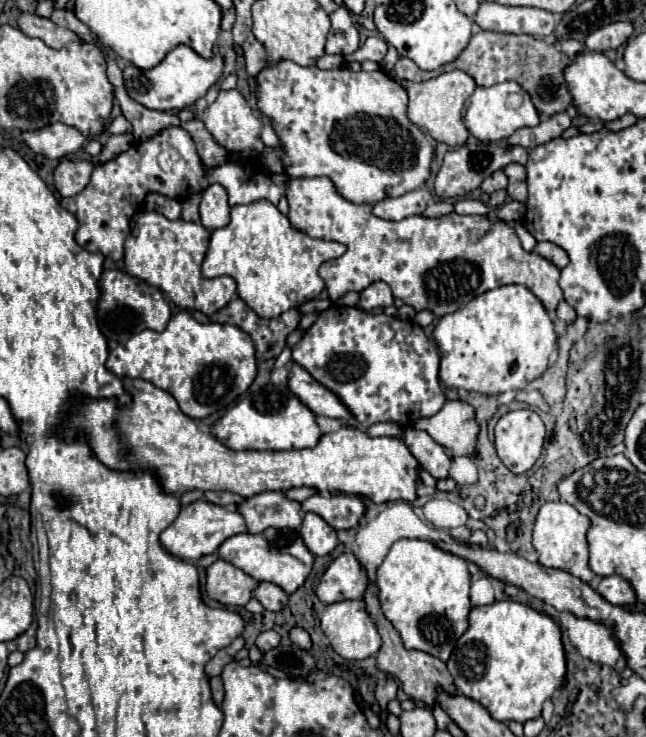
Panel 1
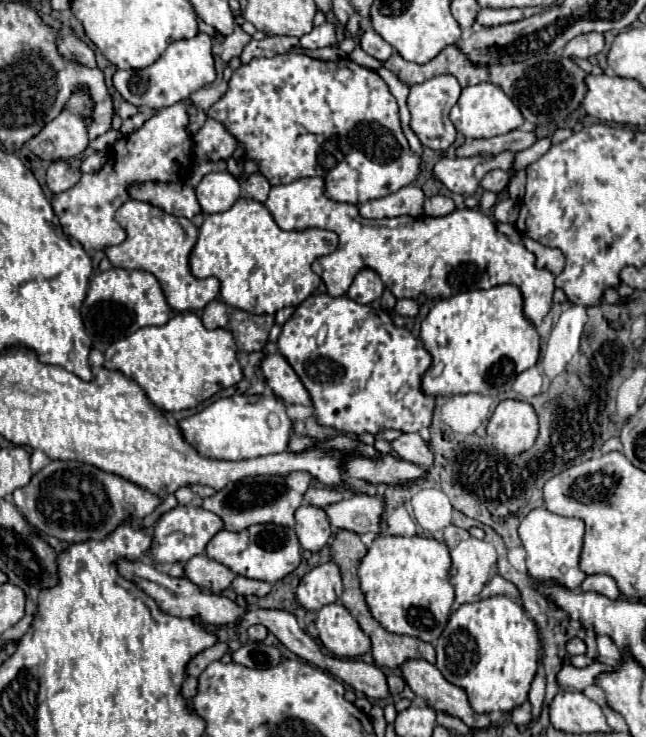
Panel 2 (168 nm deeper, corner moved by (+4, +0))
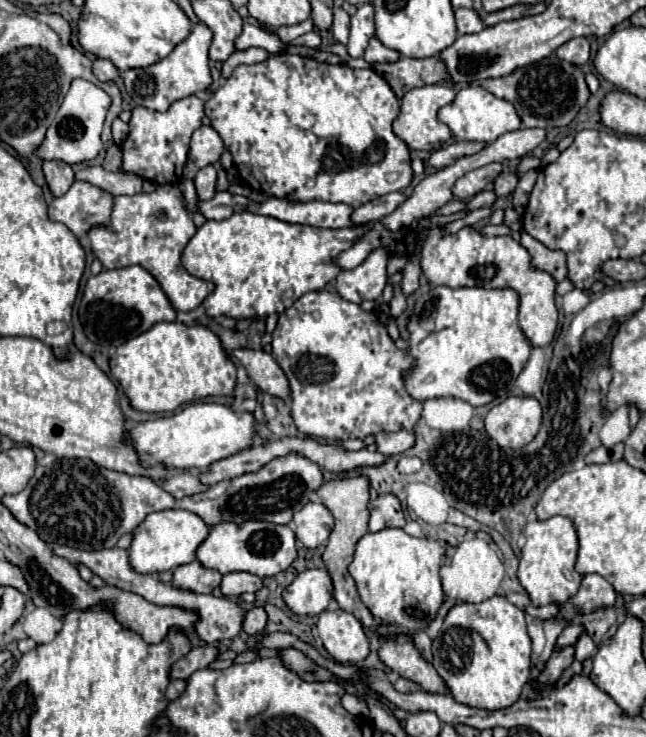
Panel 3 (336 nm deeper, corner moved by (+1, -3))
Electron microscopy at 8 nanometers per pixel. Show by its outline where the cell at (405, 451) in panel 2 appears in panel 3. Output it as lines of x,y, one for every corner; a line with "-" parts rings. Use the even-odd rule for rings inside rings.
404,429
398,433
382,431
382,433
374,435
374,441
376,441
376,447
382,455
398,455
414,445
414,433
404,431

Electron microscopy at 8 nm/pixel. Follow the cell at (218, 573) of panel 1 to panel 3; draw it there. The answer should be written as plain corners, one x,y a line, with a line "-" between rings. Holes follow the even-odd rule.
198,561
176,567
172,577
172,585
178,585
178,589
190,589
194,593
212,593
220,581
222,575
218,571
206,569

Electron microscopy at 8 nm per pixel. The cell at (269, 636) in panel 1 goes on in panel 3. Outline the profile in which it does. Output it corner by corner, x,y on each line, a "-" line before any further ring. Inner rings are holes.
252,607
252,609
248,609
248,611
246,611
246,615
244,615
242,629
244,629
248,635
262,633
262,629
264,629
266,621
268,621
268,617
266,617
264,607

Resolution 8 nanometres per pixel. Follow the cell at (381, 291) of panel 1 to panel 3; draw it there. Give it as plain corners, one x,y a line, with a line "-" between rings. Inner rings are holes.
382,247
374,249
366,261
362,261
352,271
342,271
336,277
336,291
342,299
352,303
362,303
364,299
378,301
386,287
386,263
390,253

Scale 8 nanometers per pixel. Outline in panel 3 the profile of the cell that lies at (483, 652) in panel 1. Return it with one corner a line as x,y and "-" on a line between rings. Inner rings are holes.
496,595
478,605
472,605
472,603
454,605
442,623
438,637
432,641
432,653
434,653
432,665
448,685
452,697
458,703
464,703
470,707
480,707
480,709
510,707
514,701
518,701
522,687
530,681
532,643
526,633
524,611
512,605
506,597

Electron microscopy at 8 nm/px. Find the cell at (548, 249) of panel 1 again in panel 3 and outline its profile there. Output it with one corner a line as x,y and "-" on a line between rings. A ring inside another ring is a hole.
526,231
520,233
522,239
520,243
528,249
530,257
532,257
532,269
542,269
546,273
550,273
556,281
566,279
566,255
560,249
548,249
544,247
540,241
536,241
534,237
530,237

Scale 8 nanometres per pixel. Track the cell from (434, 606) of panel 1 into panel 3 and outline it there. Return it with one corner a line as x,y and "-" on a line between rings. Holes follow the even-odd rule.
382,529
378,533
366,533
356,543
356,553
352,563
348,565
348,571
356,581
360,601
370,609
374,617
378,617
388,625
400,625
404,631
424,631
430,625
430,621
436,617
440,605
444,603
444,591
438,575
444,553
446,547
438,541
412,537
404,529

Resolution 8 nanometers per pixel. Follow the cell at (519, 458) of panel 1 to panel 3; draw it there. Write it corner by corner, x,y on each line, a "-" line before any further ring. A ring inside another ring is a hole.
508,397
488,411
484,423
486,433
500,447
520,449
536,437
542,423
542,407
534,397

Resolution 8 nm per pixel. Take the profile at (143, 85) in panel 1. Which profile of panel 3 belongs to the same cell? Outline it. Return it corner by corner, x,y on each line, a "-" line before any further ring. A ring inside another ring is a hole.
194,23
190,35
182,43
178,43
168,57
160,59
150,67
128,69
122,73
128,95
142,107
148,107
152,111
166,111
174,101
208,89
208,85
212,83
208,65
210,43
212,43
212,31
204,23

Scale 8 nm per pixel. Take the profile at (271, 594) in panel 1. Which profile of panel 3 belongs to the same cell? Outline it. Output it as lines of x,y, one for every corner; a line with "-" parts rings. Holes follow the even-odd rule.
234,571
234,573
226,573
222,575
222,583
220,583
220,593
224,597
238,597
246,591
256,593
262,587
262,579
246,573
246,571

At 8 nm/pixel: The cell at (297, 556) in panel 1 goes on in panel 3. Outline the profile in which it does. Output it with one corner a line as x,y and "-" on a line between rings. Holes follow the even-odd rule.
220,521
208,527
208,537
196,549
196,559
222,575
230,571
248,571
258,577
272,577
292,565
296,559
296,539
288,525
274,525
268,521
246,521
234,525
232,521

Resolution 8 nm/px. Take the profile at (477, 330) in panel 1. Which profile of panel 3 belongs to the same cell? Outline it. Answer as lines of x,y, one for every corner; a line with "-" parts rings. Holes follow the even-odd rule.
434,287
434,293
416,297
408,333
414,341
408,347
414,367
404,371
404,383
408,395
416,401
458,397
472,407
500,401
512,393
512,381
516,381
532,351
518,325
518,293
512,289
-
486,315
500,315
500,335
498,325
490,325

